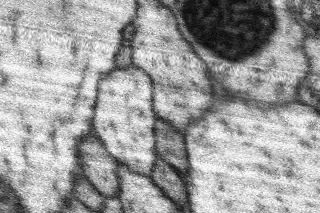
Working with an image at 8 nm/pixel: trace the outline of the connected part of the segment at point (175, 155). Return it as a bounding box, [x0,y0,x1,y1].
[155,119,188,177]

